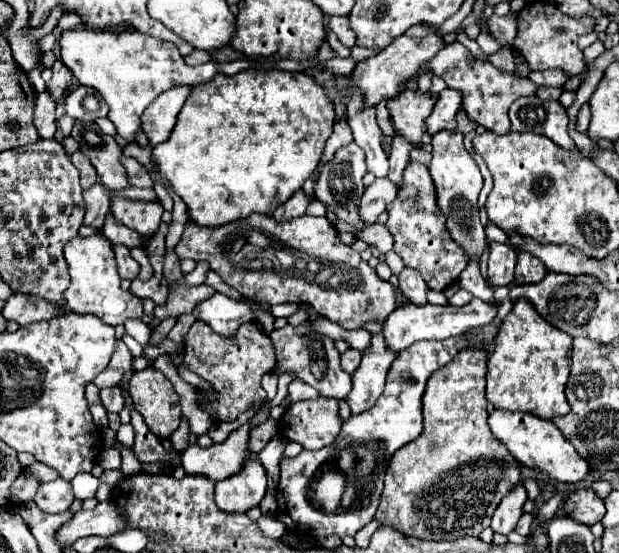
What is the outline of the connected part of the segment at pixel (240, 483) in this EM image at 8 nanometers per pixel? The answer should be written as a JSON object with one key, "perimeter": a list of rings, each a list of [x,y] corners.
{"perimeter":[[[250,457],[242,469],[216,483],[216,505],[226,513],[244,513],[258,505],[266,493],[266,471],[260,459]]]}

